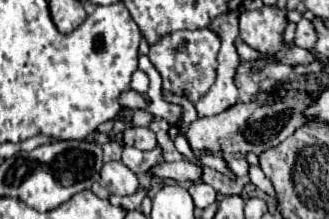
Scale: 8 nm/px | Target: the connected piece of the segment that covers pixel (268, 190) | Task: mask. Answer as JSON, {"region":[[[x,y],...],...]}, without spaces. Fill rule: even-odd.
{"region":[[[253,165],[249,166],[248,176],[250,181],[260,190],[264,191],[267,195],[272,198],[275,197],[275,191],[271,181],[265,176],[260,167],[255,167]]]}

